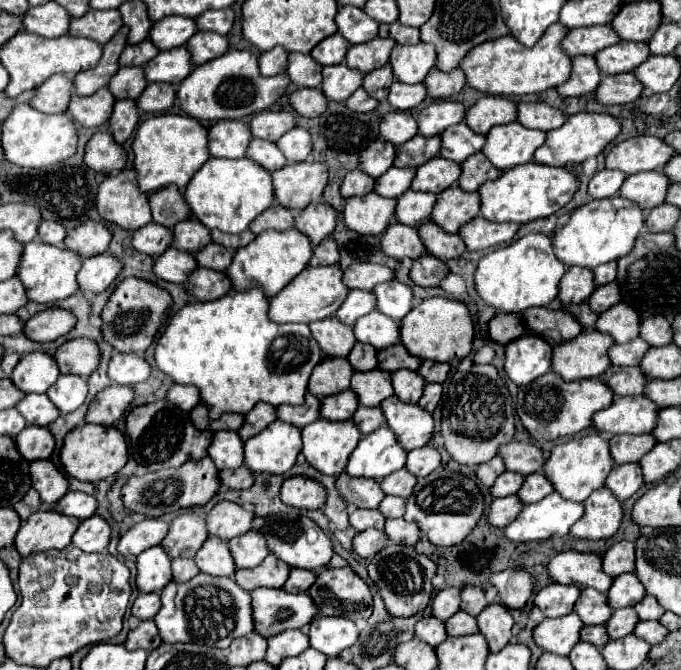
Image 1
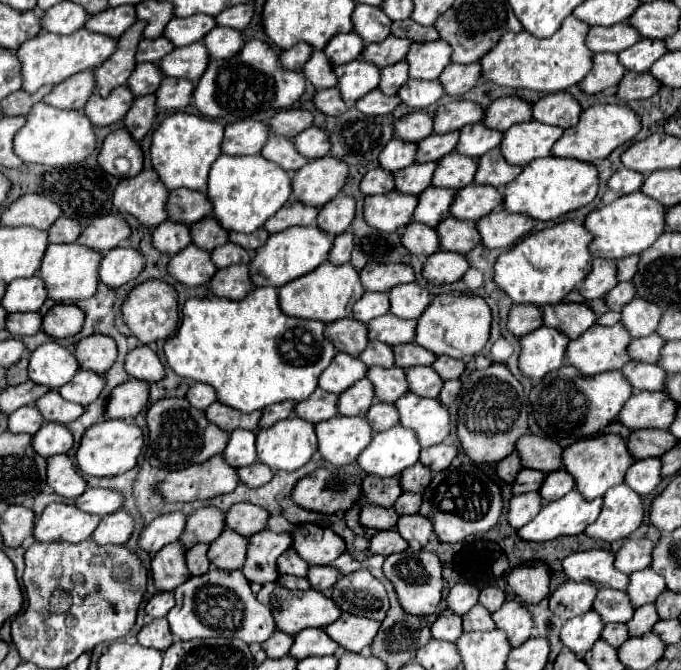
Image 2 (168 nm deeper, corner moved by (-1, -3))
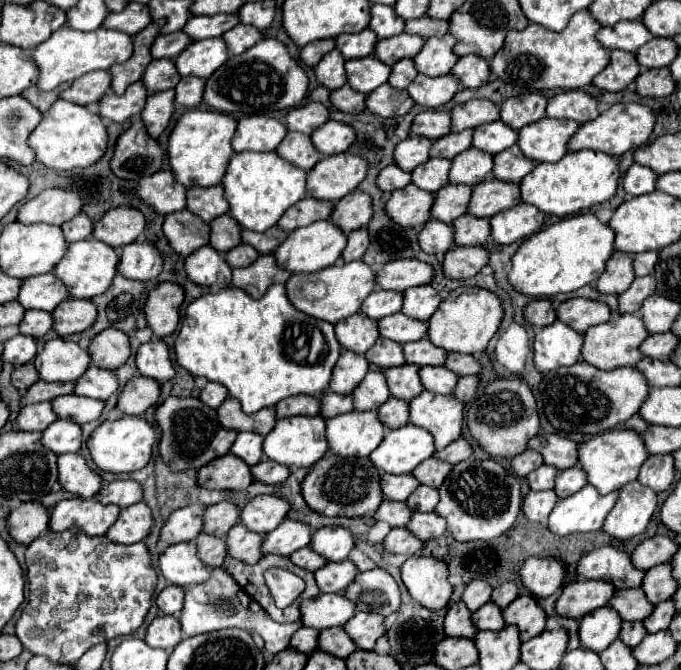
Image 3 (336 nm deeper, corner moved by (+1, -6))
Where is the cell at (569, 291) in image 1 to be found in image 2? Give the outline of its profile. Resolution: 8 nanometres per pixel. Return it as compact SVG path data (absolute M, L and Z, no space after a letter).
M593 259L593 269L591 275L587 275L587 279L583 281L583 289L581 293L585 295L587 301L597 299L597 297L605 297L607 291L611 291L617 285L617 265L611 259Z

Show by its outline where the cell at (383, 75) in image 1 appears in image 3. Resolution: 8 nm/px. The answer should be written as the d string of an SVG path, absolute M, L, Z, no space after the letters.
M405 58L391 66L391 76L387 82L397 90L405 90L415 80L415 76L417 76L417 70L413 66L413 60Z

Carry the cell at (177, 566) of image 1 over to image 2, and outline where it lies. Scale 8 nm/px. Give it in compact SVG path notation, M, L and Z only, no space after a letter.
M197 543L195 547L187 551L187 565L189 565L191 575L203 575L209 571L211 561L207 557L207 549L209 549L207 543Z

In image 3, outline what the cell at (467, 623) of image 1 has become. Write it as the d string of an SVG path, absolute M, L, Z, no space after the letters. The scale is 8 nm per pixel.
M487 602L473 614L473 624L477 624L477 630L493 630L493 632L501 630L505 626L501 608L495 606L493 602Z

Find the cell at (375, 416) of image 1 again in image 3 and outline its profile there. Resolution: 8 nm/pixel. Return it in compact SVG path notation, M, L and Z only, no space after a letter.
M389 398L379 410L377 416L381 418L381 422L385 422L387 428L399 428L405 426L409 422L409 406L405 400L399 398Z

